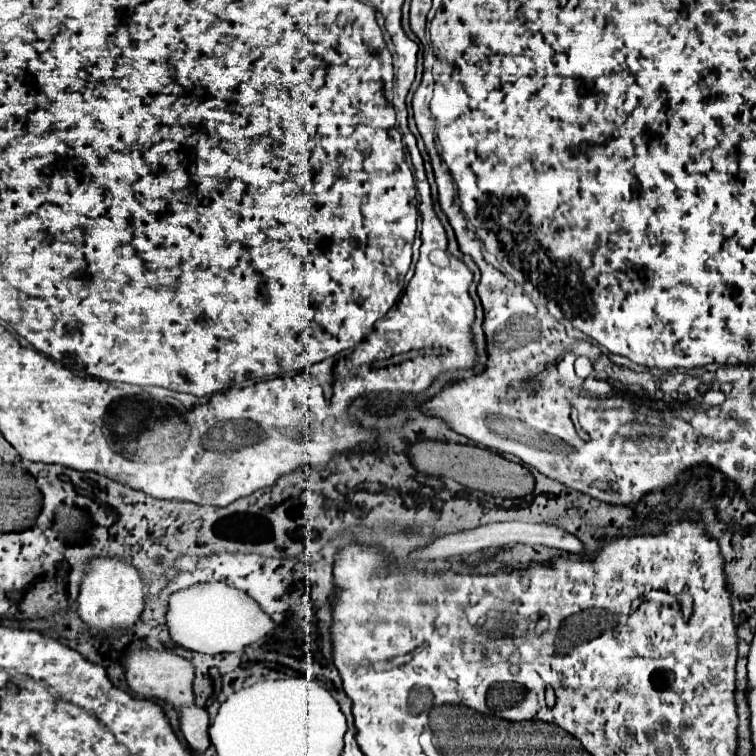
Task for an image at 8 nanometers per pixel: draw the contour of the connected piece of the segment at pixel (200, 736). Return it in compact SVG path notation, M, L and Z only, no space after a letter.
M196 704L192 706L180 706L180 732L186 738L188 746L194 752L204 752L210 746L208 738L208 712Z

